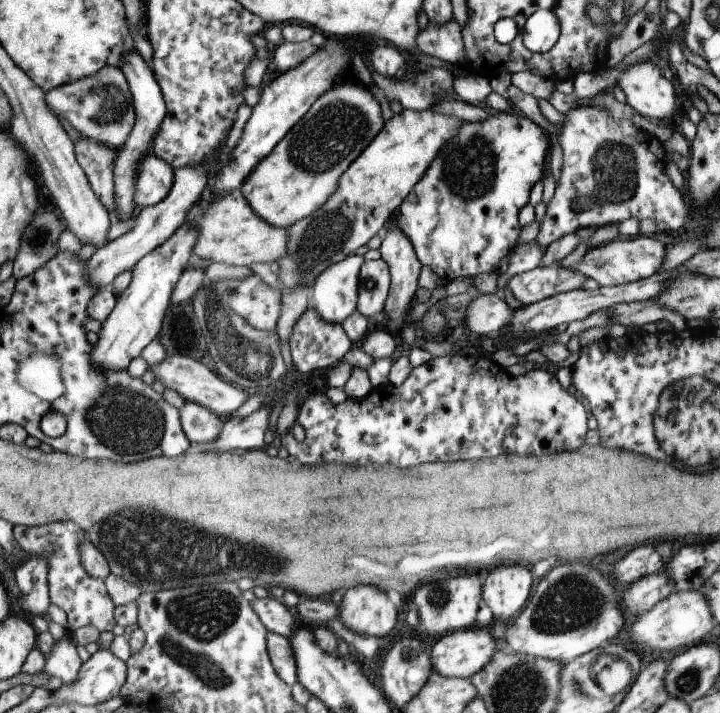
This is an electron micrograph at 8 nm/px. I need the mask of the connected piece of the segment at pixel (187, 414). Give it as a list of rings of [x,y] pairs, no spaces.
[[[185,401],[183,406],[177,410],[177,414],[181,430],[190,444],[213,442],[224,424],[222,418],[193,402]]]

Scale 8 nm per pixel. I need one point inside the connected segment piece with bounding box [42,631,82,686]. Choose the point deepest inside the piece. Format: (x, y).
(63, 663)

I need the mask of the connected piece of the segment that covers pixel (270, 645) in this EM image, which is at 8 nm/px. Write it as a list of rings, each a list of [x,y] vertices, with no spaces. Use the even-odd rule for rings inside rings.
[[[267,631],[265,644],[275,674],[287,686],[292,686],[297,682],[297,670],[295,670],[295,658],[293,658],[293,650],[288,638]]]

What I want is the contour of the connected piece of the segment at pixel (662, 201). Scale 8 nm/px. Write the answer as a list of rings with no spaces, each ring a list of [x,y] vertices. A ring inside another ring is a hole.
[[[612,96],[607,98],[599,97],[596,101],[598,101],[598,103],[595,103],[595,106],[578,105],[577,108],[569,110],[565,113],[563,123],[557,127],[557,142],[559,143],[559,147],[561,147],[561,152],[563,153],[561,175],[559,176],[559,181],[555,186],[555,192],[553,192],[549,204],[545,207],[546,211],[543,218],[540,220],[537,237],[533,238],[535,242],[539,242],[539,246],[544,250],[547,249],[547,246],[551,245],[551,242],[555,242],[555,240],[563,238],[565,234],[574,233],[579,228],[583,227],[593,227],[596,229],[607,224],[621,223],[629,218],[637,218],[638,221],[642,218],[649,218],[649,220],[655,220],[656,223],[663,223],[666,230],[677,230],[679,226],[685,225],[687,221],[693,218],[684,194],[674,187],[674,184],[666,175],[666,152],[664,151],[664,147],[660,140],[657,137],[650,135],[645,131],[640,131],[633,126],[631,118],[634,111],[631,109],[631,106],[628,106],[626,103],[620,104],[619,102],[616,102]]]

